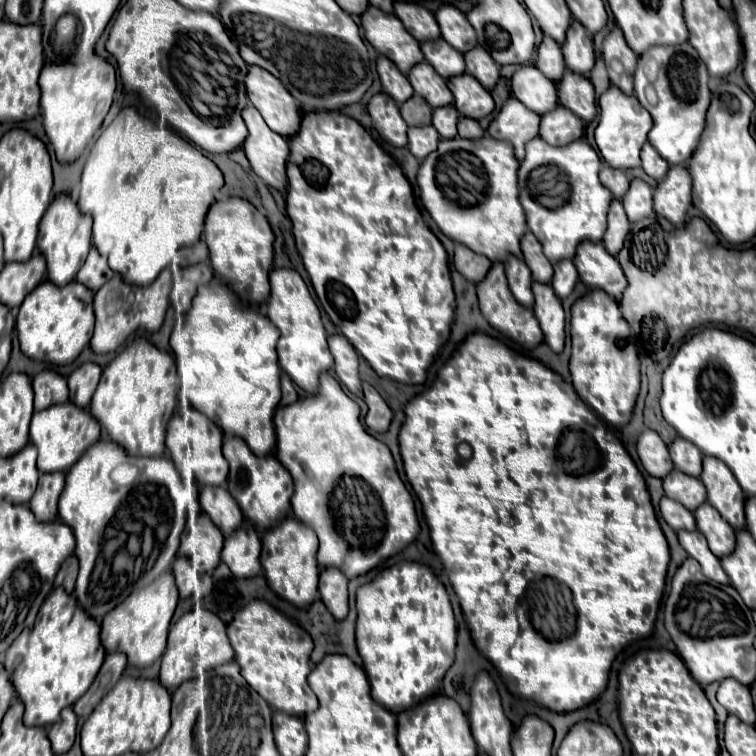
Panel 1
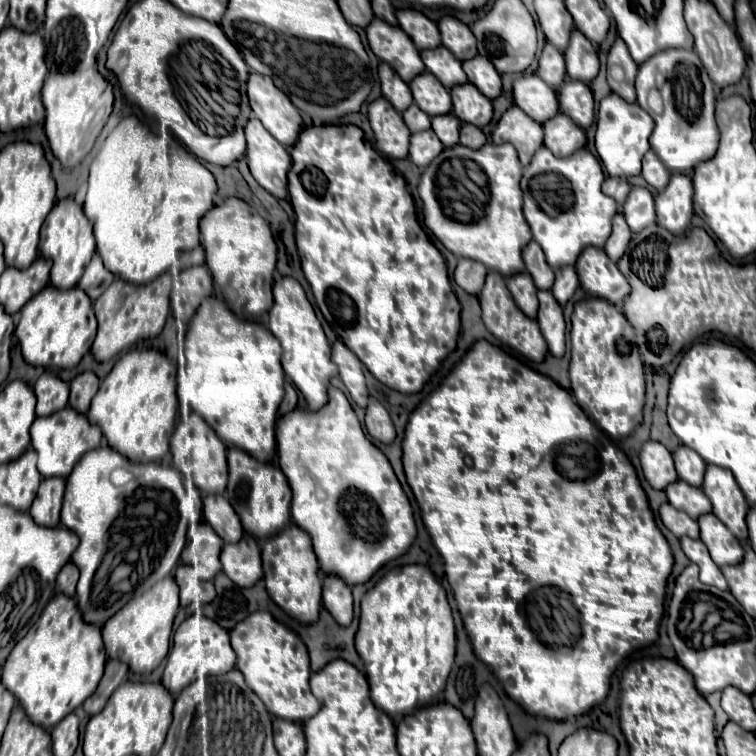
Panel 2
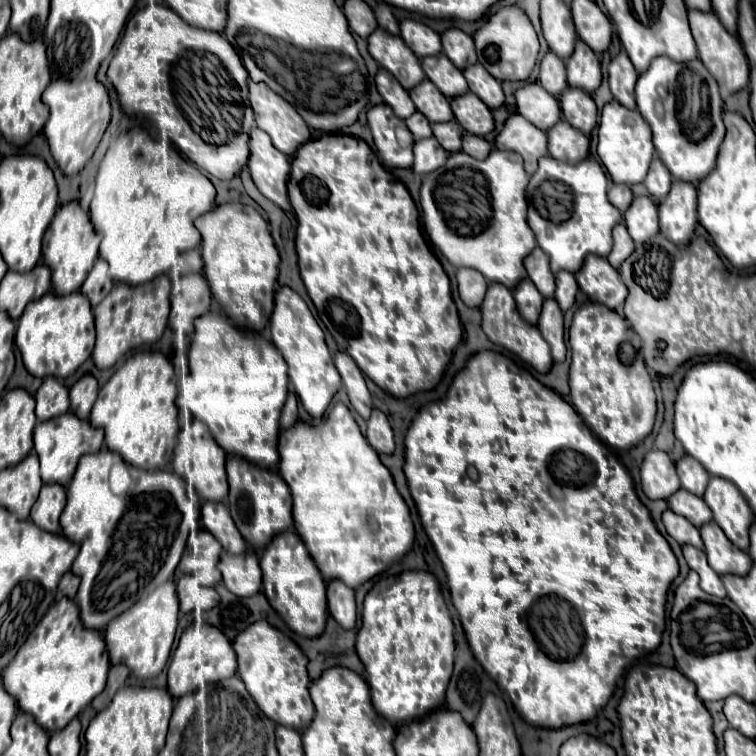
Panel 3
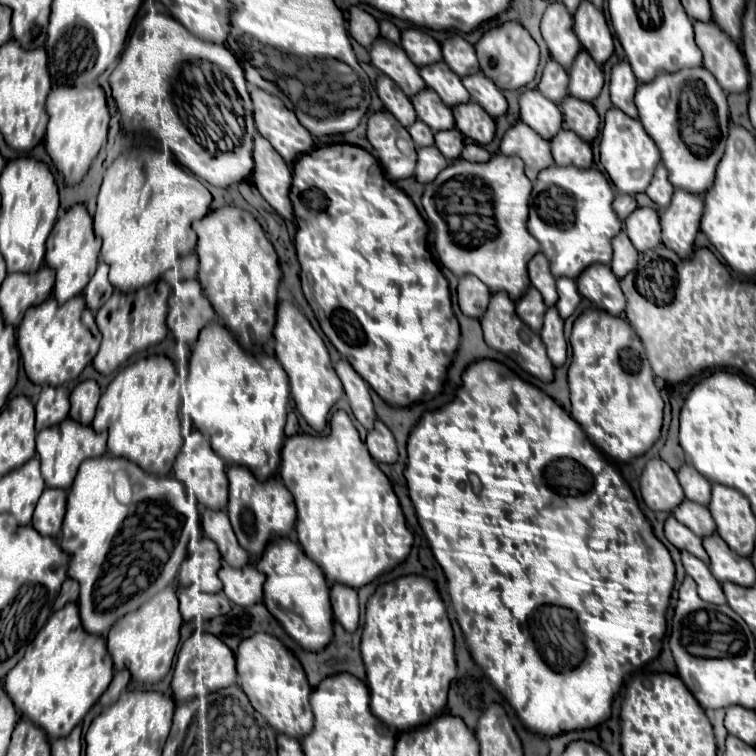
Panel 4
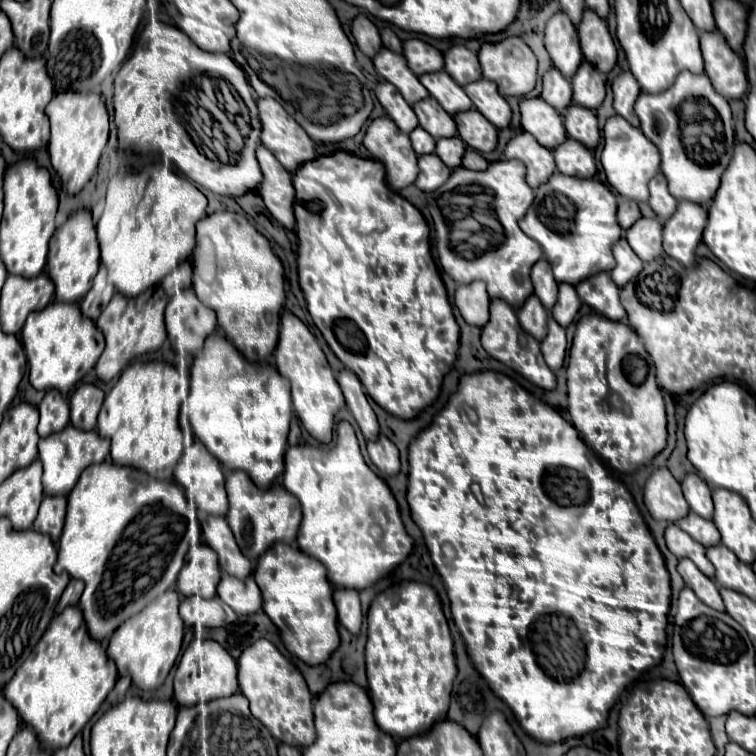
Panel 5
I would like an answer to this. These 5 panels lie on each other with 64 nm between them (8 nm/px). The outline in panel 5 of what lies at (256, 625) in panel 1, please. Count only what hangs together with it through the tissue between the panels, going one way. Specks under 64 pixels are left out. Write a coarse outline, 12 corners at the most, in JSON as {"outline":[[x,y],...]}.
{"outline":[[270,640],[238,658],[252,714],[280,742],[316,738],[304,676]]}

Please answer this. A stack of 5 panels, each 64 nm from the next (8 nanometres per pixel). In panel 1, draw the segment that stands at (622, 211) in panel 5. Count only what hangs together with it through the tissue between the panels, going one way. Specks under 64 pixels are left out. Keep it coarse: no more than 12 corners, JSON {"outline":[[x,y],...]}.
{"outline":[[600,162],[600,180],[616,196],[628,190],[624,170]]}

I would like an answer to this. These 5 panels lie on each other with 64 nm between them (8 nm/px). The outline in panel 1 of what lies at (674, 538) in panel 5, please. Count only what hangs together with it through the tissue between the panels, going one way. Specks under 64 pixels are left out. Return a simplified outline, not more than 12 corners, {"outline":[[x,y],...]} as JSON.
{"outline":[[662,496],[662,518],[678,530],[696,530],[694,514]]}

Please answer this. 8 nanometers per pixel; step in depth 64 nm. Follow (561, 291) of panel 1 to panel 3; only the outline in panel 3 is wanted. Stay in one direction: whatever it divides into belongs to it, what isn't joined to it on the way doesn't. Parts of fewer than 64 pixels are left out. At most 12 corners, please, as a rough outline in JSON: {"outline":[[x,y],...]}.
{"outline":[[572,272],[556,274],[554,298],[562,310],[574,304],[578,282]]}

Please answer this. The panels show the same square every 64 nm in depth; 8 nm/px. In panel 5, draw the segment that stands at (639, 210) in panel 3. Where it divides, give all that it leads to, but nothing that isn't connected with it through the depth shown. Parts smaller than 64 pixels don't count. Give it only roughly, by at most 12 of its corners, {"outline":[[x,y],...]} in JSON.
{"outline":[[640,216],[626,240],[640,260],[664,254],[662,224]]}

